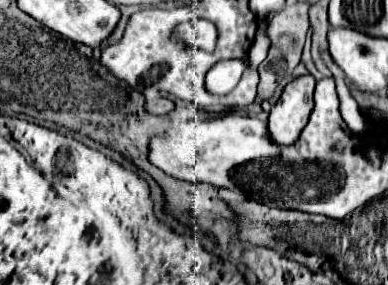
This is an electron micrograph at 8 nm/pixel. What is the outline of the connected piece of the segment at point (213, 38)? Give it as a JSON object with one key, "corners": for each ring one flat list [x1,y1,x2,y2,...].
{"corners":[[194,19,186,21,174,27,174,39,184,41,188,47,202,49,206,53,216,51,216,41,218,41,218,31,216,25,208,19]]}

